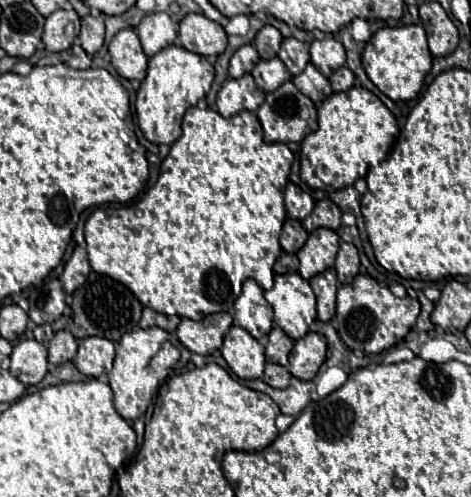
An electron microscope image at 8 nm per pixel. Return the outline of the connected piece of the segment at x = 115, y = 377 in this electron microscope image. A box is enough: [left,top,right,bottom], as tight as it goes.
[110,327,190,421]

